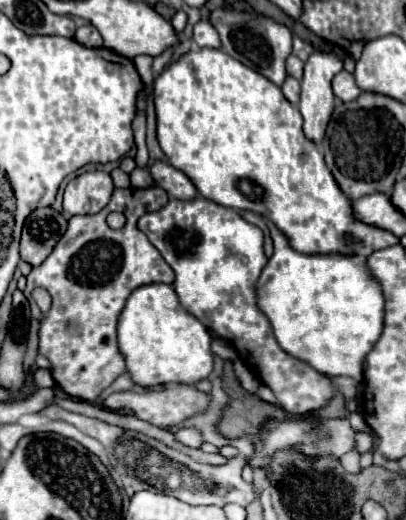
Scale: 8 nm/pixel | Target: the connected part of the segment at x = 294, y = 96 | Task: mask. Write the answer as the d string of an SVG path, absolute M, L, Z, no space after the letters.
M288 76L286 82L282 84L282 92L292 104L298 104L298 100L300 100L300 82L296 78Z

